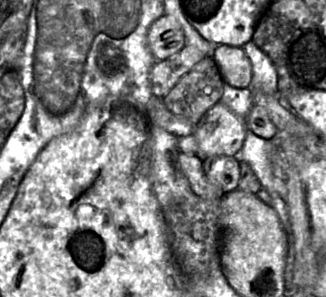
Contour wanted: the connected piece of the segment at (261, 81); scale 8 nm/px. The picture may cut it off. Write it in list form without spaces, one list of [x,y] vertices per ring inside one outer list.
[[[253,39],[242,47],[252,64],[252,80],[249,85],[251,92],[277,93],[277,70],[270,57],[255,44]]]

